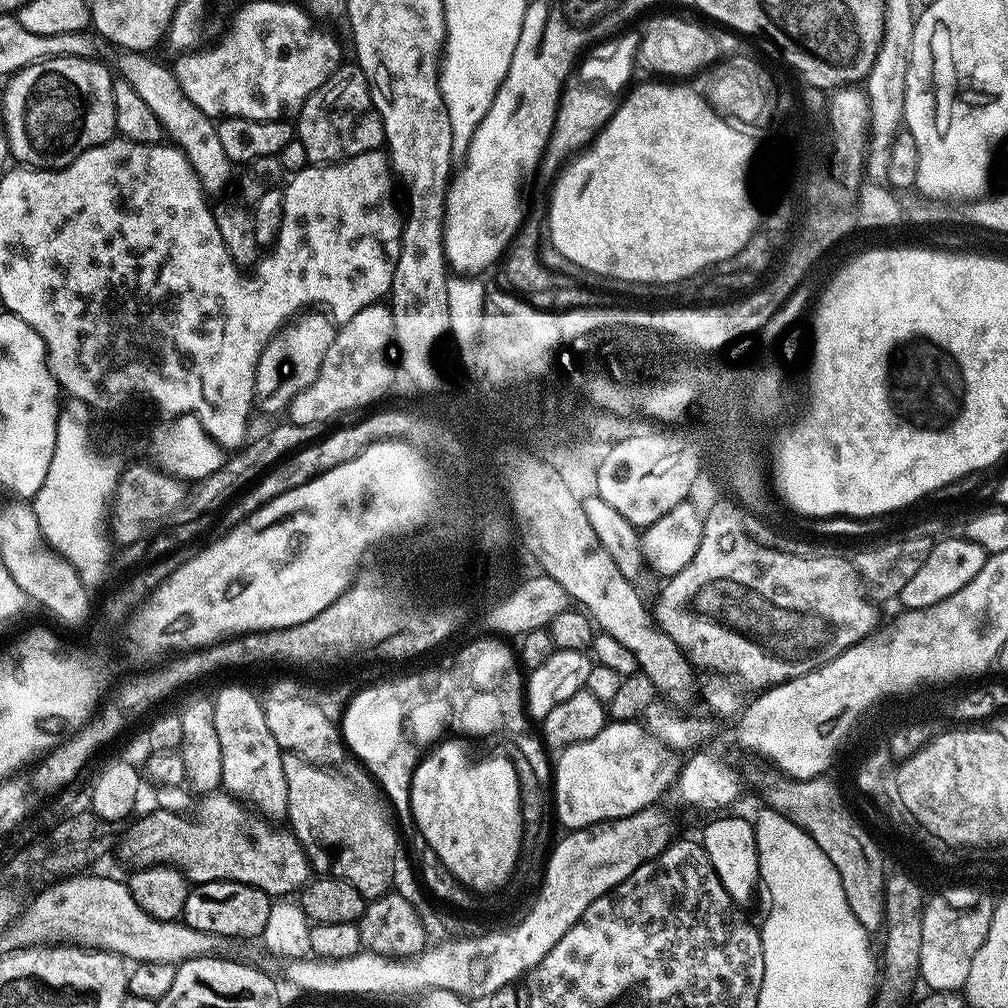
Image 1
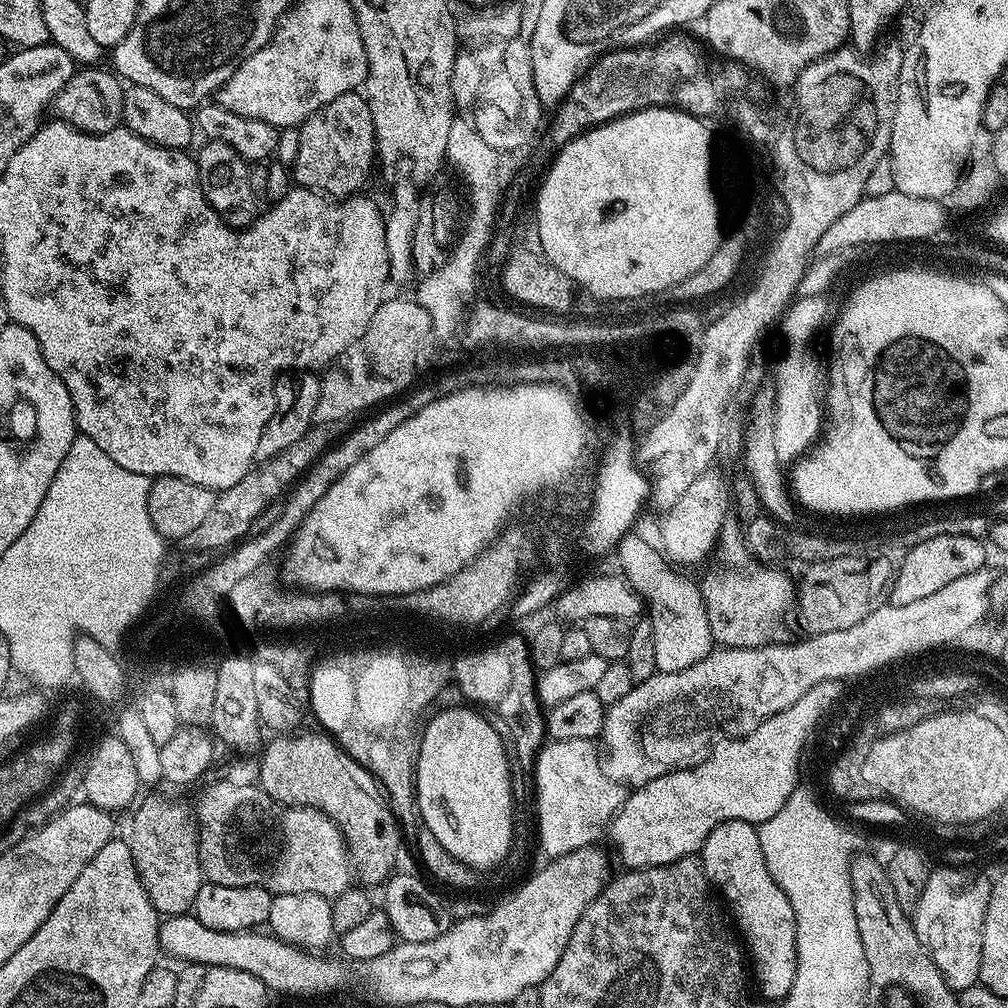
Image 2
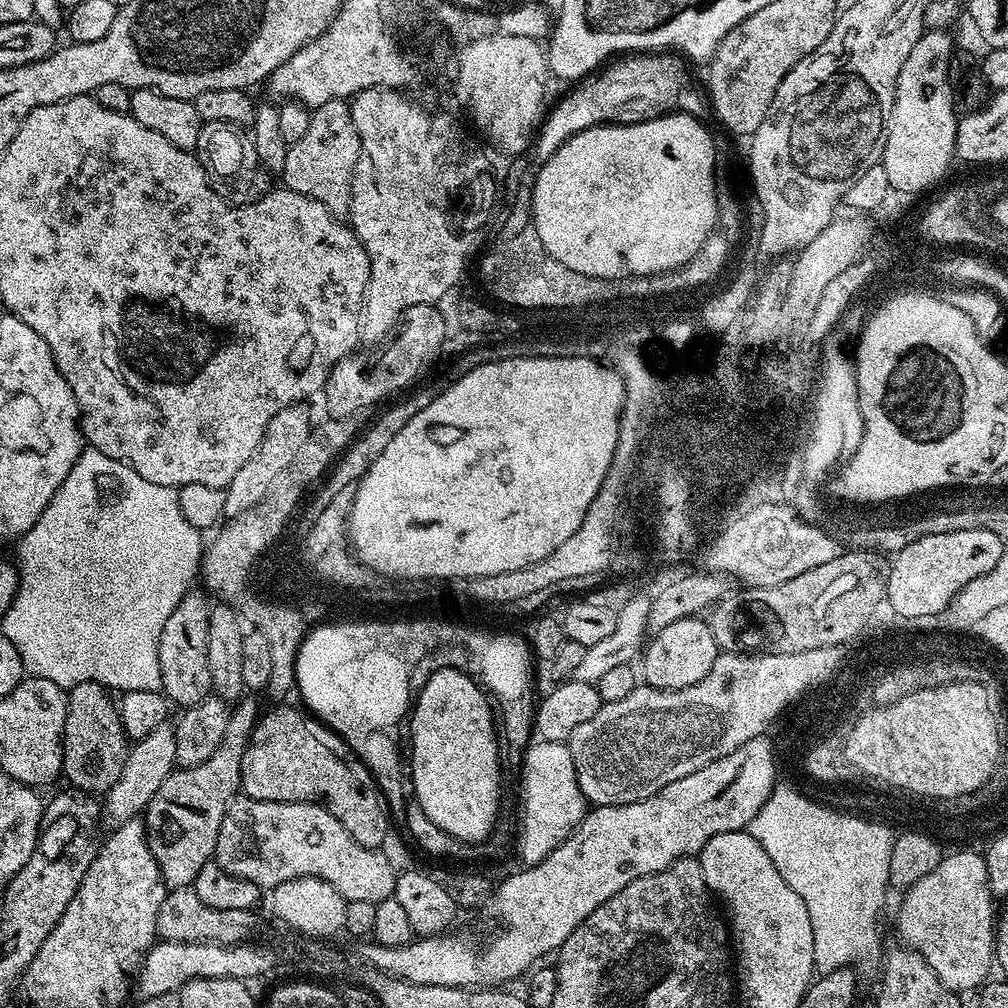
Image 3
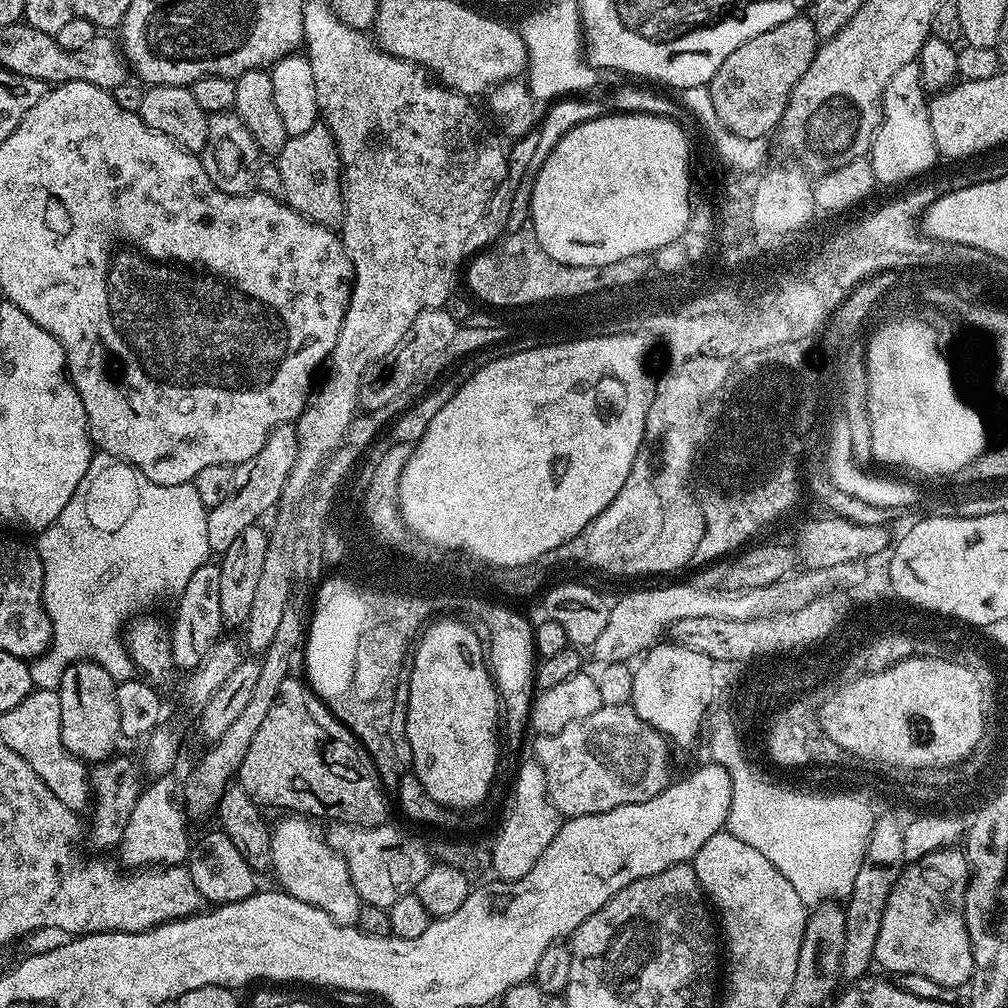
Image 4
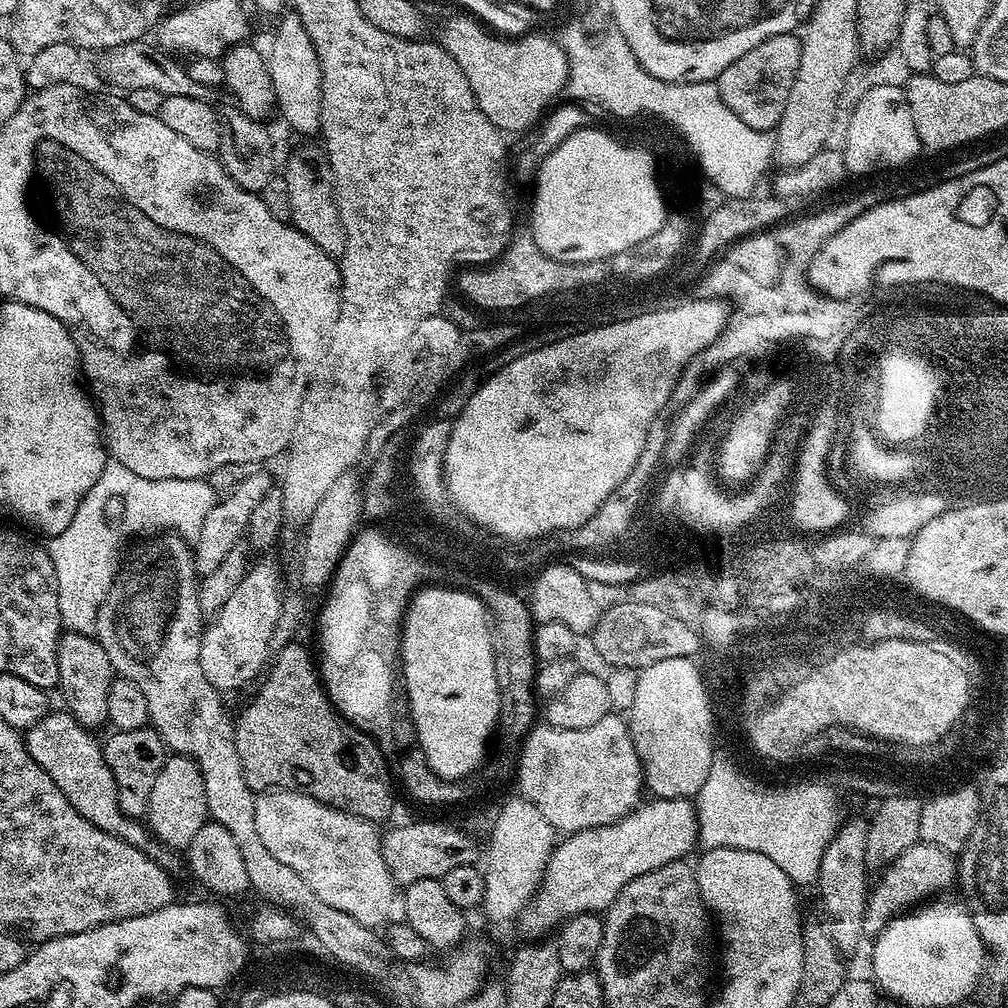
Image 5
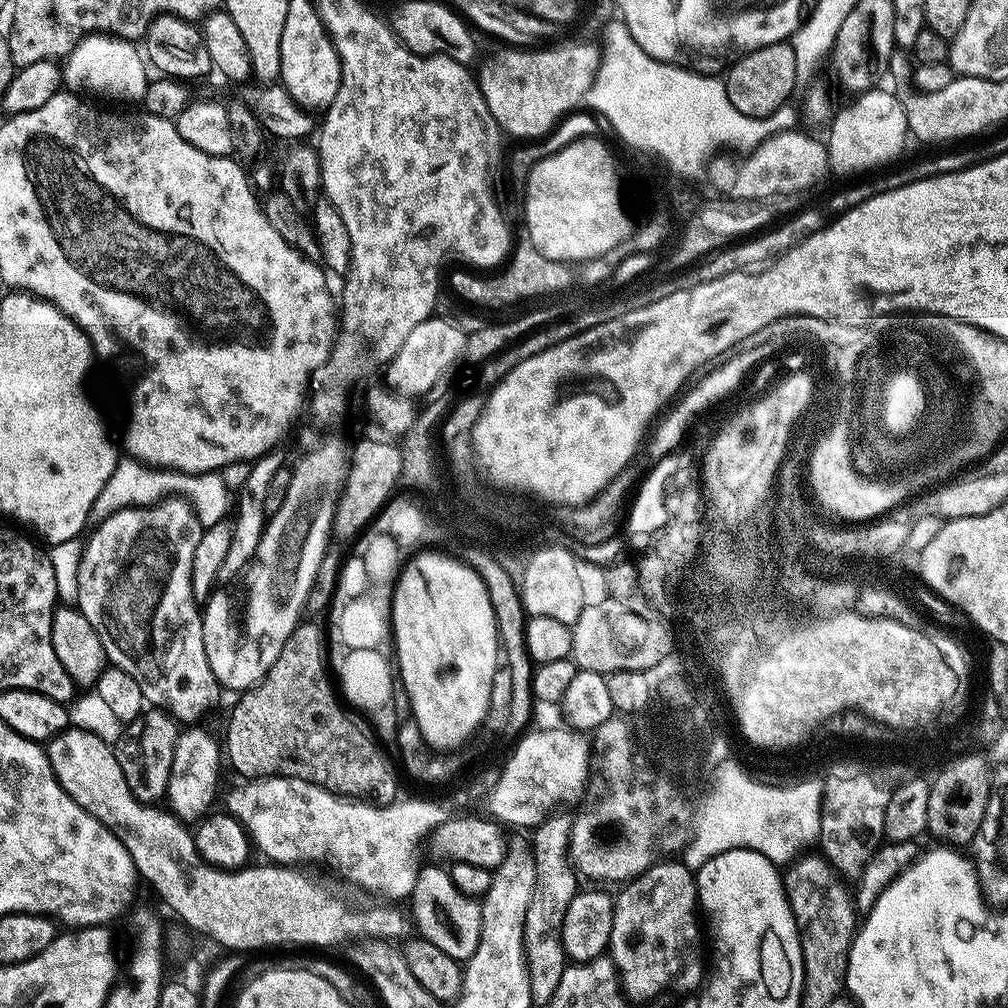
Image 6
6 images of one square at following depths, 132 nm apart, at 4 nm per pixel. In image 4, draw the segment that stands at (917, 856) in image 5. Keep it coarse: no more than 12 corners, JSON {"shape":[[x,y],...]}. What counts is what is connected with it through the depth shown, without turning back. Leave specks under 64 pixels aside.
{"shape":[[943,848],[894,882],[875,963],[963,989],[967,855]]}

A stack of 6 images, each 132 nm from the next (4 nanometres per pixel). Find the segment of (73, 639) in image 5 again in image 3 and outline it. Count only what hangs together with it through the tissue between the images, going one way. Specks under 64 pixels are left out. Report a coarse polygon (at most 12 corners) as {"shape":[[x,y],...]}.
{"shape":[[93,680],[68,692],[62,776],[107,794],[130,741]]}

